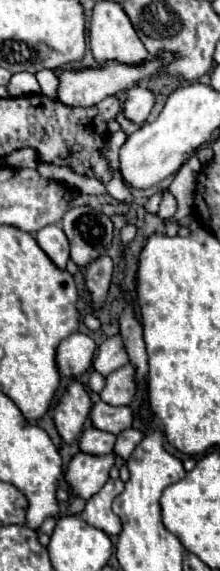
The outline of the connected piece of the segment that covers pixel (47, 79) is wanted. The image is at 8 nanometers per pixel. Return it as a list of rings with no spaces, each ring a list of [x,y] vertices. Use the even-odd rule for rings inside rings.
[[[40,70],[36,74],[36,80],[42,88],[42,94],[48,98],[58,98],[58,76],[52,70]]]

